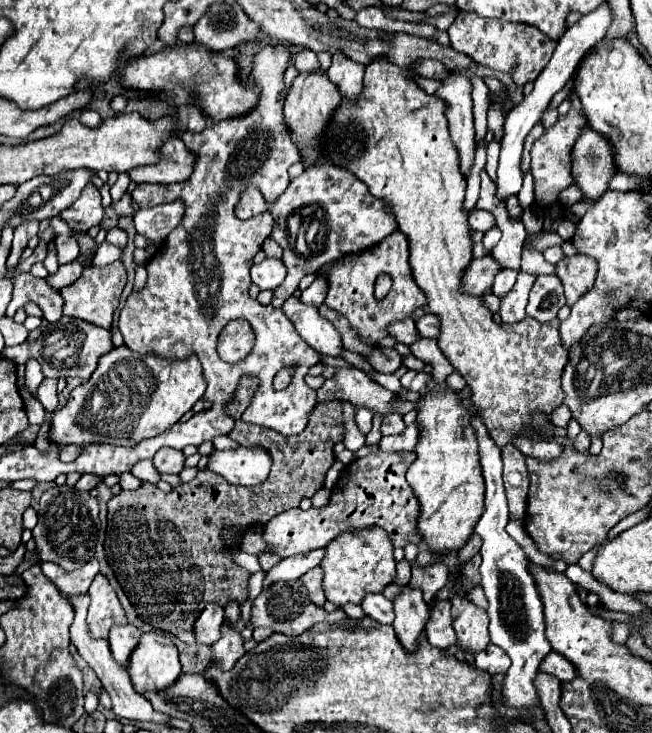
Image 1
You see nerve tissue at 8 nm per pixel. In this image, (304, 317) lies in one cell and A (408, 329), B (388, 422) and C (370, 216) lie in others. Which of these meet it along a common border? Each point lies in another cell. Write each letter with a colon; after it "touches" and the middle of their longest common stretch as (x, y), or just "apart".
A: apart
B: apart
C: touches (285, 300)

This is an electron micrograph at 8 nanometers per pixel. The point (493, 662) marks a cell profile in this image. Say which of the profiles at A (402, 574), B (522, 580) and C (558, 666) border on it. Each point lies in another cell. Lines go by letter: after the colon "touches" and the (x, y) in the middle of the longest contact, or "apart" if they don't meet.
A: apart
B: touches (505, 652)
C: apart

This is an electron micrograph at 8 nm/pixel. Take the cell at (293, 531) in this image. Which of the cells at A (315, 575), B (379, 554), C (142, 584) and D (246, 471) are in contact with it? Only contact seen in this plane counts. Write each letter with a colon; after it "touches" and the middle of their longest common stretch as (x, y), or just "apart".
A: apart
B: touches (366, 528)
C: touches (280, 514)
D: apart

